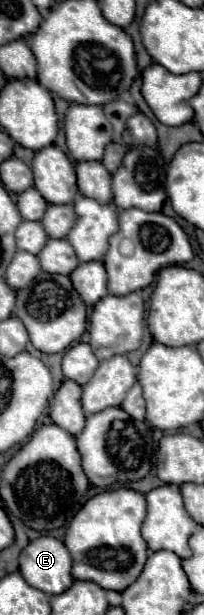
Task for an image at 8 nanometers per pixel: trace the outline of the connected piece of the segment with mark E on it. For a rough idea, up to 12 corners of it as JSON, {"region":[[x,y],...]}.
{"region":[[51,535],[21,551],[19,571],[49,595],[73,583],[69,551]]}

